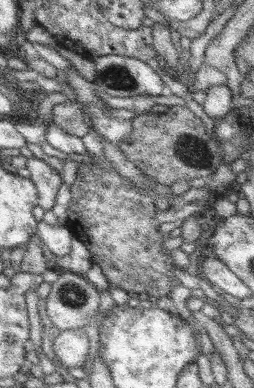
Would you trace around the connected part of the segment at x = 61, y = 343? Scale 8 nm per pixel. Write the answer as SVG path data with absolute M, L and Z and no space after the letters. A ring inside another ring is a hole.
M85 329L62 331L54 340L54 352L68 368L81 368L91 354L91 338Z

